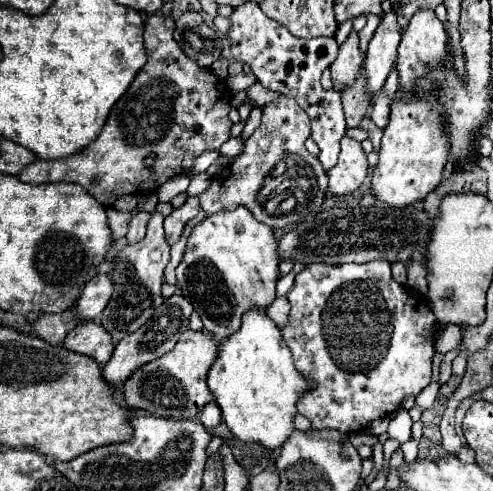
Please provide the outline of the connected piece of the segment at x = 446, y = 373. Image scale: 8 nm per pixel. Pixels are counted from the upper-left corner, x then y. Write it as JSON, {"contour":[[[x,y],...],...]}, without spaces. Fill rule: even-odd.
{"contour":[[[452,350],[447,352],[443,356],[442,363],[440,365],[440,375],[439,375],[439,383],[443,385],[448,381],[450,376],[452,375],[452,362],[458,356],[458,351]]]}

